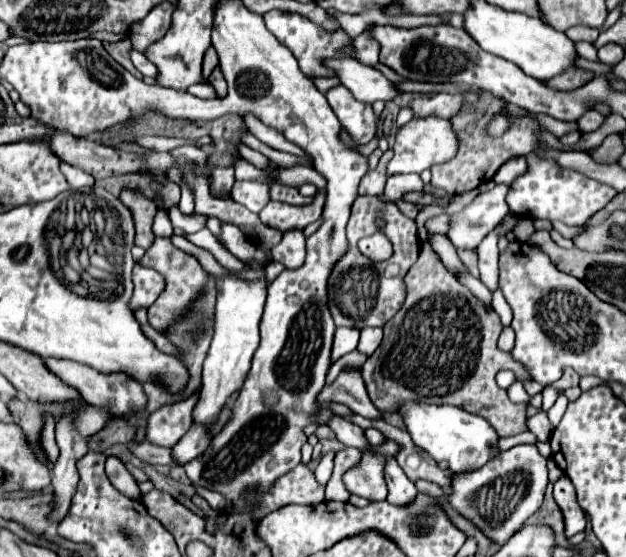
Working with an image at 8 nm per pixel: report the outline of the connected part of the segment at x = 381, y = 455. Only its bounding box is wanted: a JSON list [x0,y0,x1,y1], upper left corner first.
[344,439,400,501]

